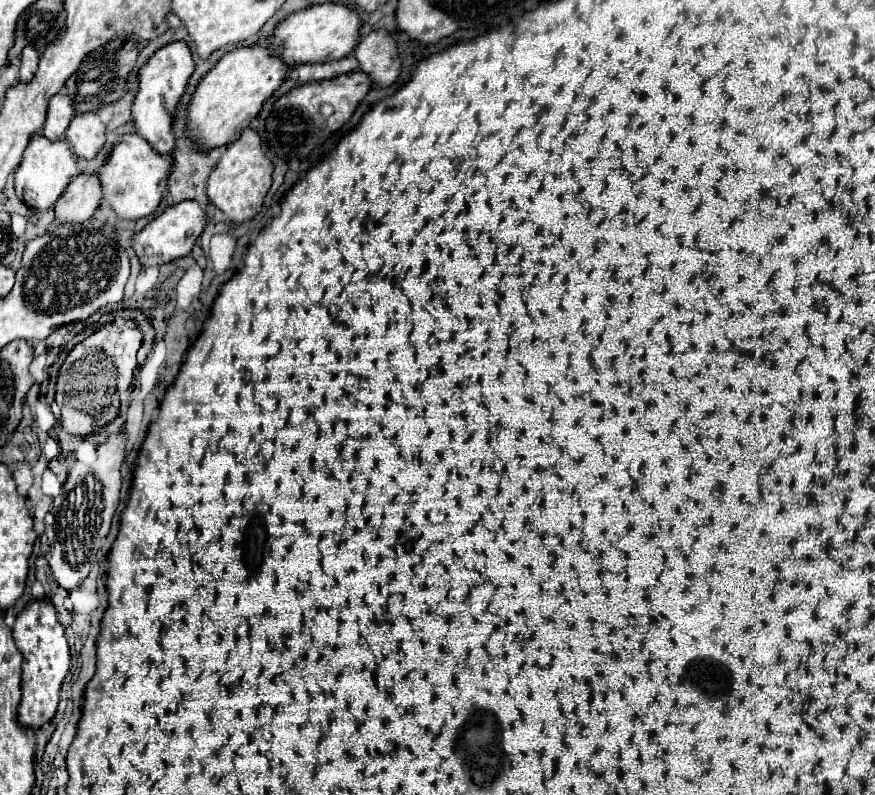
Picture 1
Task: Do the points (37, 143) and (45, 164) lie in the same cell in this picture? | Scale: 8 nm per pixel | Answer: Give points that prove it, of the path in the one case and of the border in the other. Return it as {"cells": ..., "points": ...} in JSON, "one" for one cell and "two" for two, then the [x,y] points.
{"cells":"one","points":[[47,152]]}

